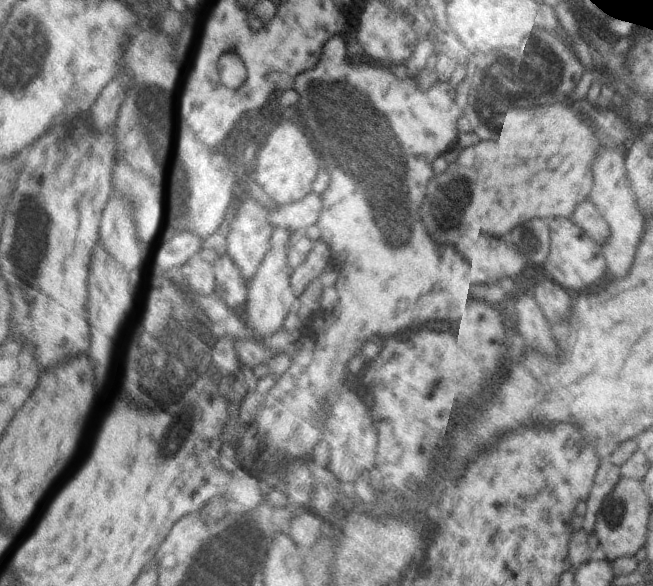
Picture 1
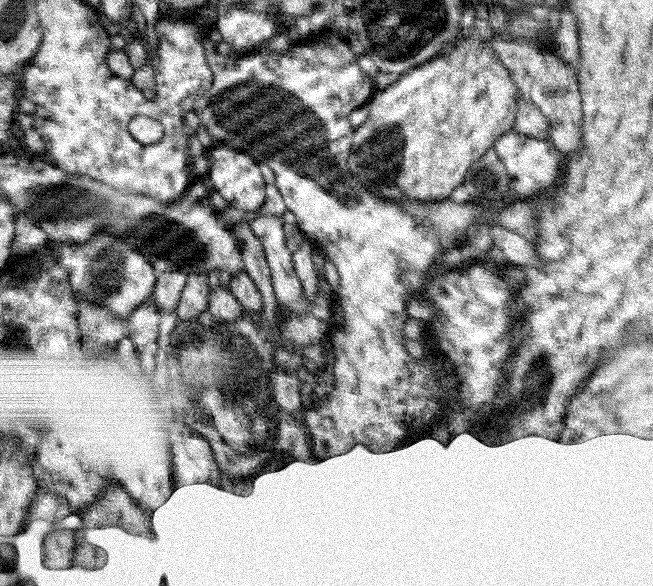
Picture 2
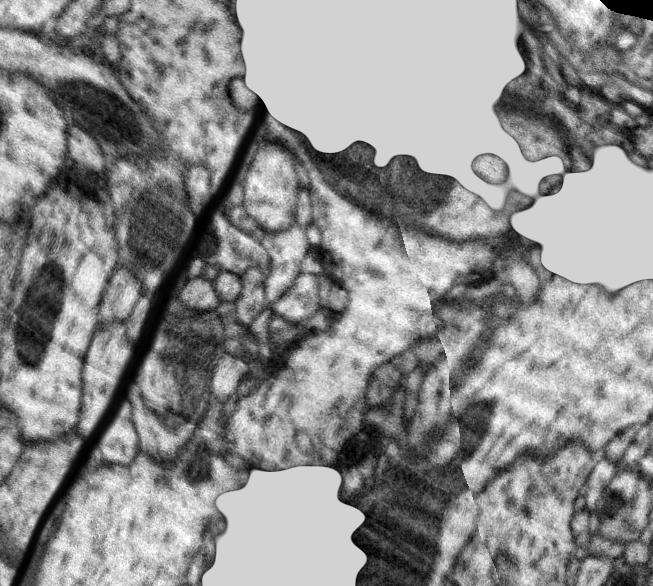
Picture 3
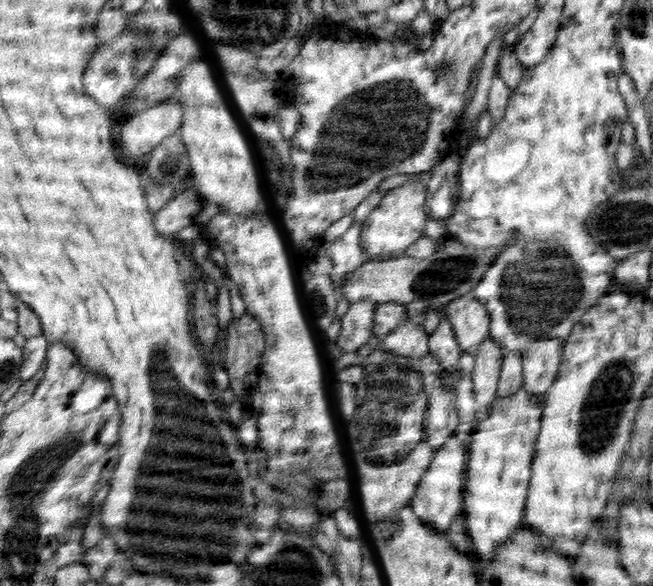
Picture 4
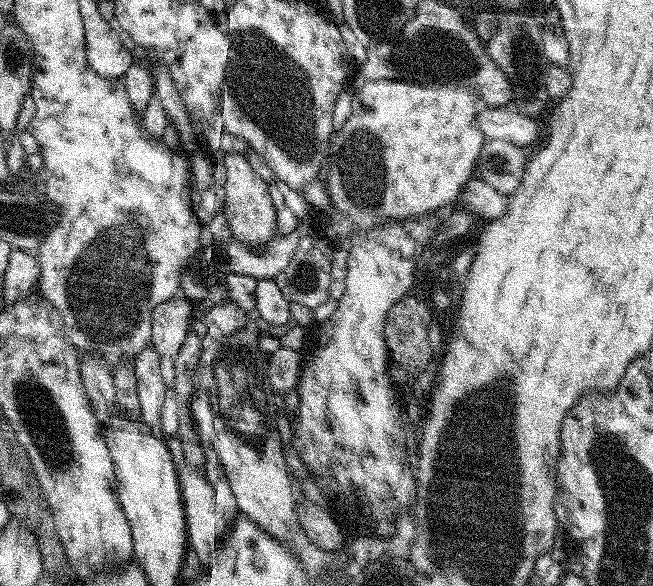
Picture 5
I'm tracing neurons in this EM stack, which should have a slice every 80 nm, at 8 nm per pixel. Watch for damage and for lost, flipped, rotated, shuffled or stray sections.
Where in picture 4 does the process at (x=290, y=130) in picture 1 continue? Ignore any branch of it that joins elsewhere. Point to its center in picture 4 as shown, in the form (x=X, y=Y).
(x=394, y=225)

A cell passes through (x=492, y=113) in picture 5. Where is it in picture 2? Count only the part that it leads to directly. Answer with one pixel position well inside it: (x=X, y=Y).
(x=535, y=168)

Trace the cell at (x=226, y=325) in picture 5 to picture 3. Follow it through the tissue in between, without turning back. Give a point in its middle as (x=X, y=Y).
(x=199, y=295)

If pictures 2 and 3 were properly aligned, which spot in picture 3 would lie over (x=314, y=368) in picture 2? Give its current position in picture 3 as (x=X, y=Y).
(x=270, y=358)

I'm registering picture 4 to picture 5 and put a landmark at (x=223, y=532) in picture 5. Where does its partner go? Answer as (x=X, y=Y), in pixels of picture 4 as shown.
(x=424, y=541)

